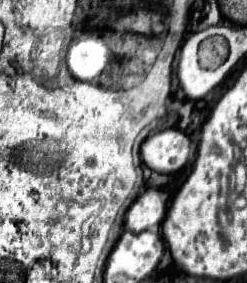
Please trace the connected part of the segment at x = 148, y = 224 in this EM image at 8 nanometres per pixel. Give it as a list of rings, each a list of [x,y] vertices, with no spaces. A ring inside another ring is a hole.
[[[148,189],[126,211],[126,229],[132,233],[156,231],[164,221],[166,203],[168,195],[164,191]]]

